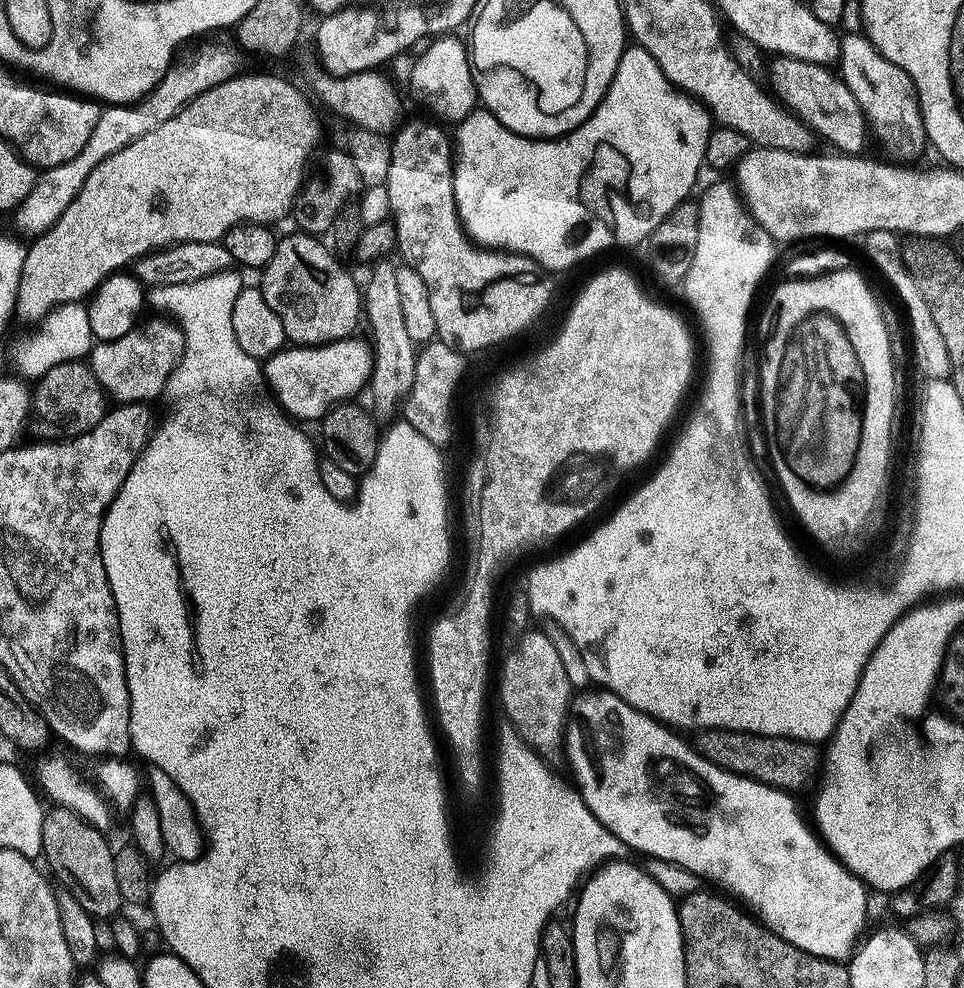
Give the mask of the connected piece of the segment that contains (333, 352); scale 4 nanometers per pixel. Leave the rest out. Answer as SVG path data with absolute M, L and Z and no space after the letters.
M360 339L339 340L316 348L290 346L265 361L263 377L291 419L302 424L323 421L330 409L355 399L356 394L367 389L374 371L374 352L367 341Z

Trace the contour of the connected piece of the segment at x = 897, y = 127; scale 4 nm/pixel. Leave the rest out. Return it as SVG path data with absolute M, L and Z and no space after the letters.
M865 35L844 36L841 39L840 58L838 61L841 79L847 82L851 93L858 99L858 104L862 106L864 116L868 120L869 129L873 137L880 139L885 150L891 152L893 161L910 162L906 160L914 159L924 147L927 132L924 126L924 116L921 114L920 95L917 93L916 84L912 78L901 67L886 59L882 53L873 46L872 41Z

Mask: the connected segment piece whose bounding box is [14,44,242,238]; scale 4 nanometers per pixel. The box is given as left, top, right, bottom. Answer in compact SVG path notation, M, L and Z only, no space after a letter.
M204 44L201 48L196 48L184 61L173 63L172 67L160 77L160 84L149 96L134 104L123 106L108 106L104 108L102 118L98 122L98 127L94 130L94 138L86 142L86 150L74 158L74 162L66 162L66 166L49 168L39 177L37 184L26 198L24 205L14 213L16 228L21 237L32 236L39 238L44 236L51 228L59 222L62 214L66 214L68 207L82 194L82 188L86 186L86 180L106 158L126 150L138 138L158 130L170 118L174 118L180 111L193 100L197 100L202 94L222 86L226 82L236 79L241 75L242 68L236 61L237 49L231 44Z

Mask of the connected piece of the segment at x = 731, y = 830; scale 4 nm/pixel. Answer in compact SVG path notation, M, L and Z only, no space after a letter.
M588 690L583 694L577 695L574 700L574 716L575 719L576 716L580 719L580 724L584 728L574 729L573 727L567 733L566 764L572 767L572 772L576 775L576 784L580 787L578 795L584 801L584 805L591 810L594 818L598 818L598 822L602 822L602 826L606 826L624 843L625 849L632 851L633 848L634 851L648 856L647 858L661 860L667 864L684 868L687 872L693 872L701 881L707 882L709 880L710 883L717 884L720 888L725 888L725 890L720 890L727 893L729 897L737 896L737 898L732 898L739 901L749 913L755 914L759 923L763 924L765 928L769 928L774 935L782 937L786 942L790 942L795 948L802 950L806 954L817 956L823 960L834 960L837 962L847 961L853 955L854 949L858 944L856 939L859 938L860 931L863 930L864 923L868 920L869 889L864 881L859 880L837 856L833 856L828 851L827 844L820 839L816 830L809 824L809 821L807 824L806 821L800 820L797 822L796 828L792 828L792 824L788 819L796 820L800 816L800 808L796 805L797 797L795 795L714 766L714 762L710 762L693 745L691 748L680 737L683 735L679 731L673 730L669 725L661 724L659 720L652 716L647 716L638 710L634 710L634 706L630 706L625 700L615 696L613 692Z

